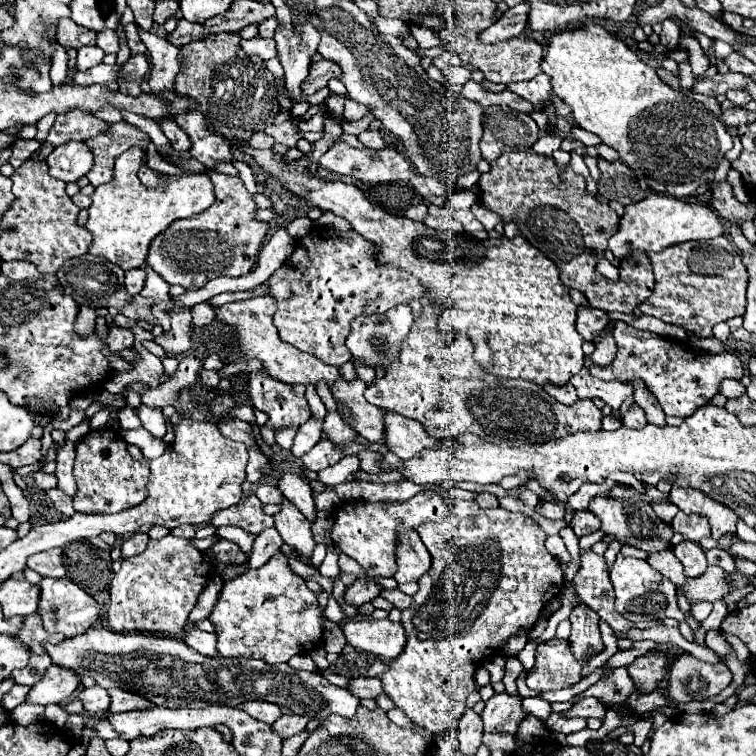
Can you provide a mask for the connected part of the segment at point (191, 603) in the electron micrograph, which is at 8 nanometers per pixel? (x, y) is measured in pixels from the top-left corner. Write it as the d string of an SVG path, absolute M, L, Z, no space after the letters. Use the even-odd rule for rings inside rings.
M172 534L150 540L148 548L134 556L122 560L120 572L114 576L110 584L110 608L108 608L108 624L114 632L148 632L148 634L164 634L164 636L180 636L188 624L188 614L196 606L196 600L210 578L216 574L216 564L204 552L194 546L194 540L176 538Z

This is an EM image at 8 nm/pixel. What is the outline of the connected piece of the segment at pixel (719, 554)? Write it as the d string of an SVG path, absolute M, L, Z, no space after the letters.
M713 548L705 551L707 562L709 565L720 566L725 572L732 573L736 571L734 558L725 550Z

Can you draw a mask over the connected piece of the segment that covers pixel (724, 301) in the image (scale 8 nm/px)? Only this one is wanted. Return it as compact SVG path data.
M724 234L712 240L670 246L670 250L648 254L648 258L652 262L656 288L652 296L640 304L642 314L678 324L700 338L710 338L716 322L744 314L748 270L742 266L738 248Z

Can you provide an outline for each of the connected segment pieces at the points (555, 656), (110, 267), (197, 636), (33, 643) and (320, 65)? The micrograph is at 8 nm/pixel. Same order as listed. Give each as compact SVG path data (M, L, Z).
M552 638L548 642L540 642L536 648L536 664L532 670L528 670L526 684L536 692L572 686L582 680L582 668L588 662L590 658L576 660L570 642L566 640Z
M84 254L72 260L66 260L62 268L58 270L58 282L62 284L64 292L74 298L78 306L88 308L124 308L128 306L134 296L126 292L124 286L124 270L120 266L114 266L112 262L106 262L106 258L98 258L92 254Z
M192 628L192 630L186 632L184 640L186 640L188 646L192 646L194 650L198 650L204 656L210 656L210 658L218 658L220 656L220 652L216 648L216 634Z
M30 614L24 618L24 628L16 636L30 646L32 654L46 654L44 642L58 642L60 640L56 634L50 634L42 628L42 622L36 614Z
M318 60L318 62L314 62L310 66L310 76L302 84L302 94L310 96L316 90L324 88L332 78L340 78L340 76L342 76L342 68L338 68L336 62L332 62L332 60Z

